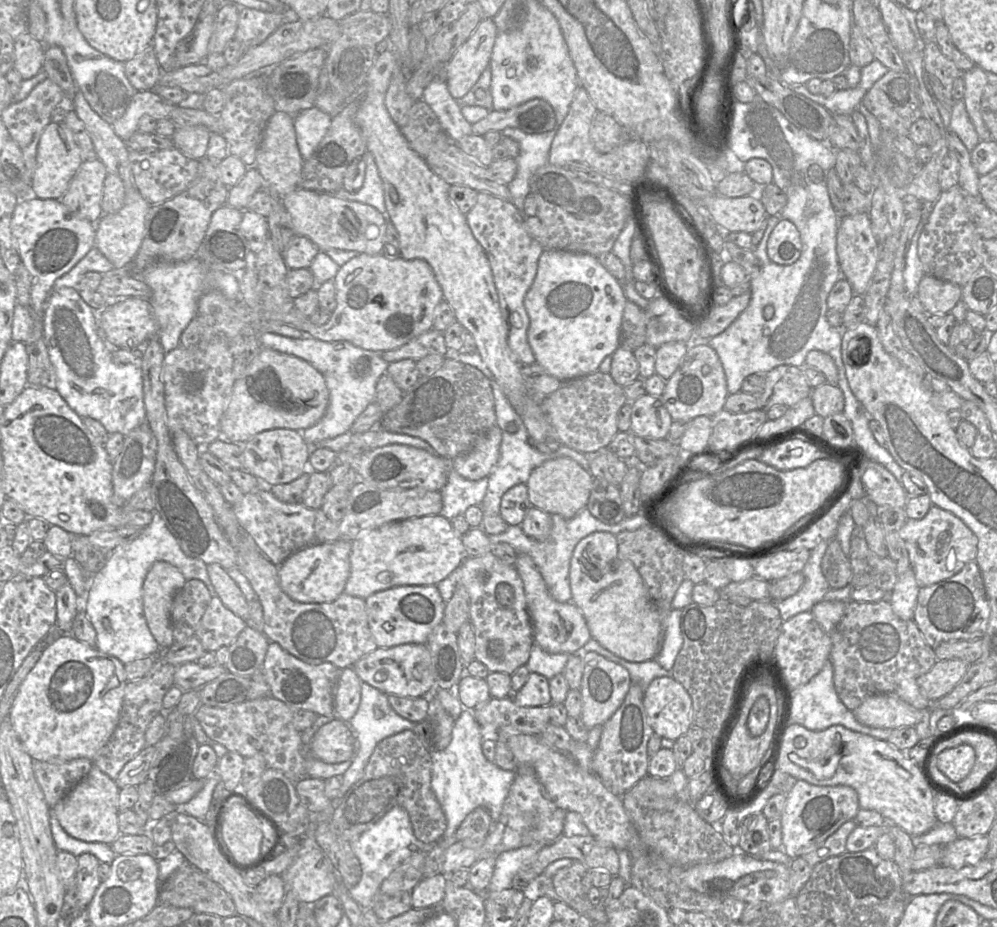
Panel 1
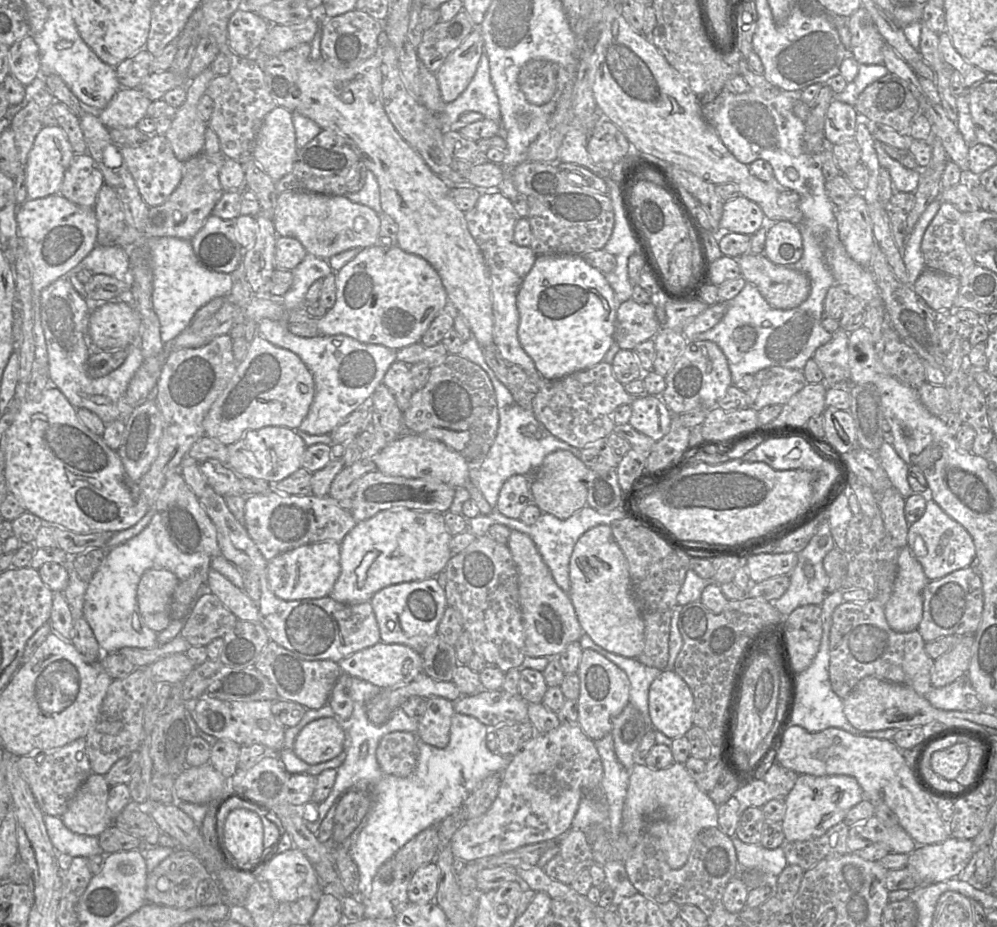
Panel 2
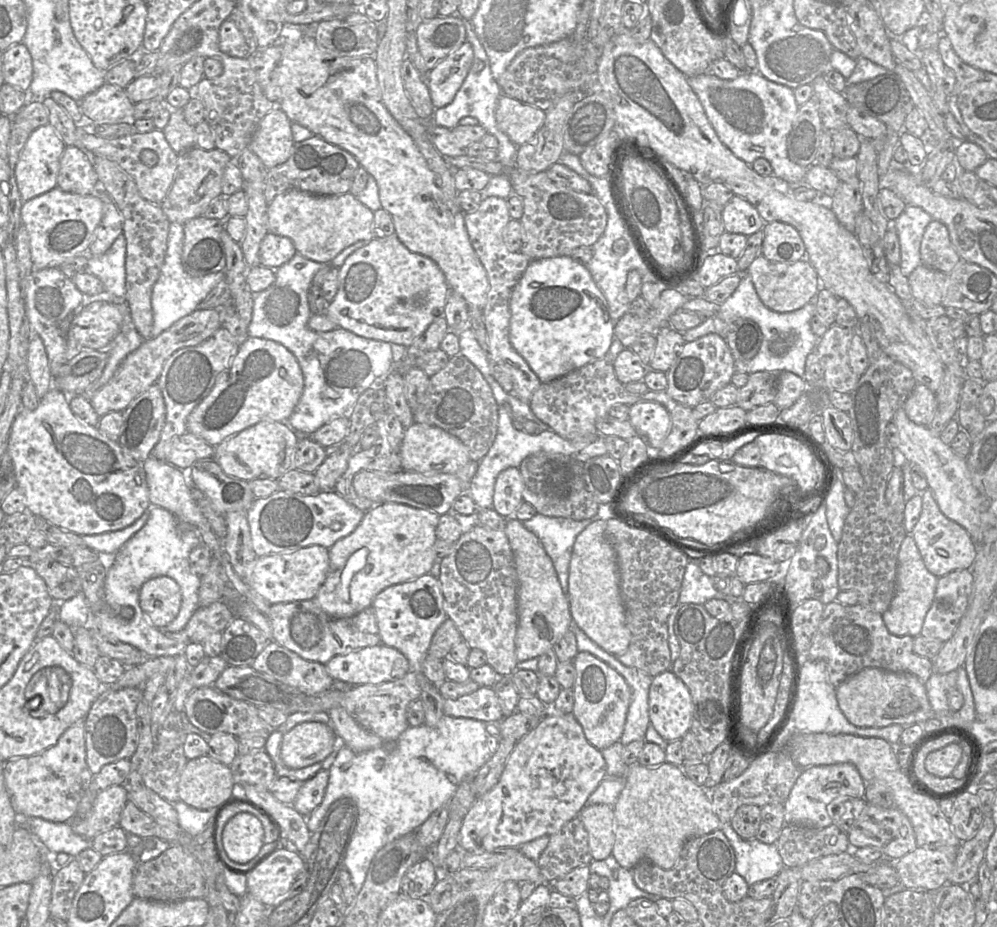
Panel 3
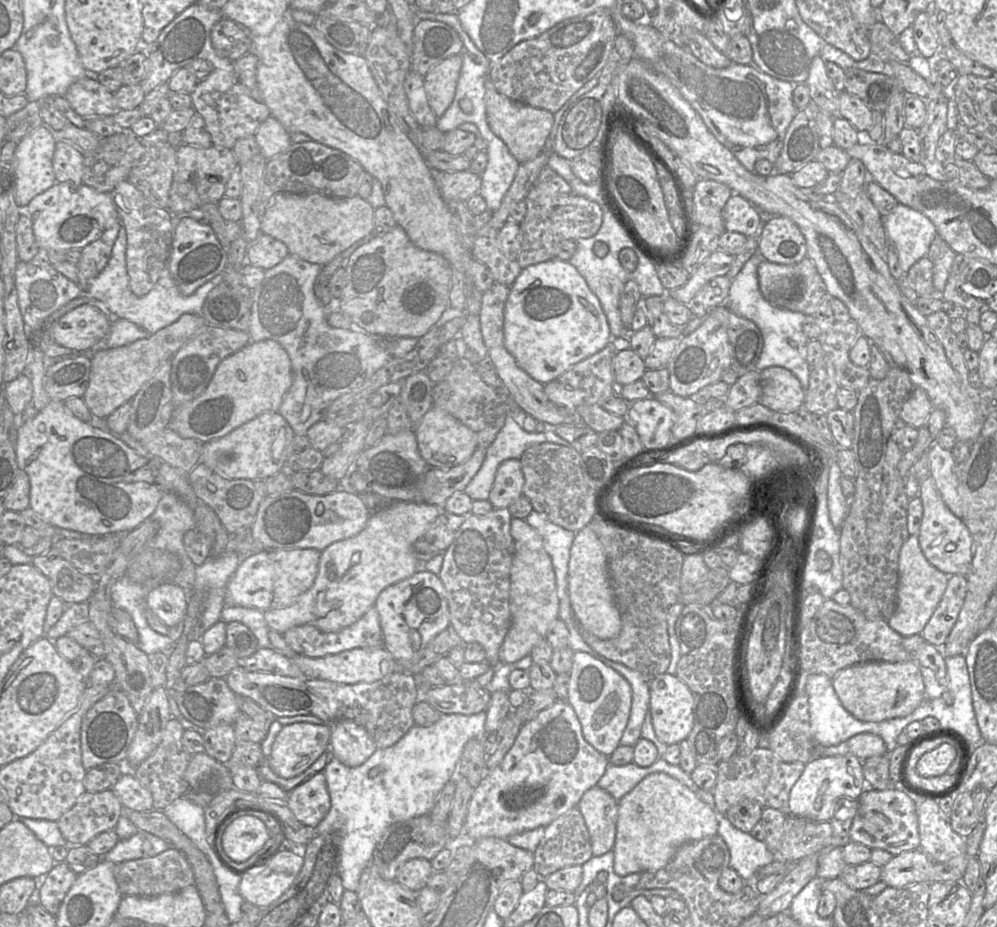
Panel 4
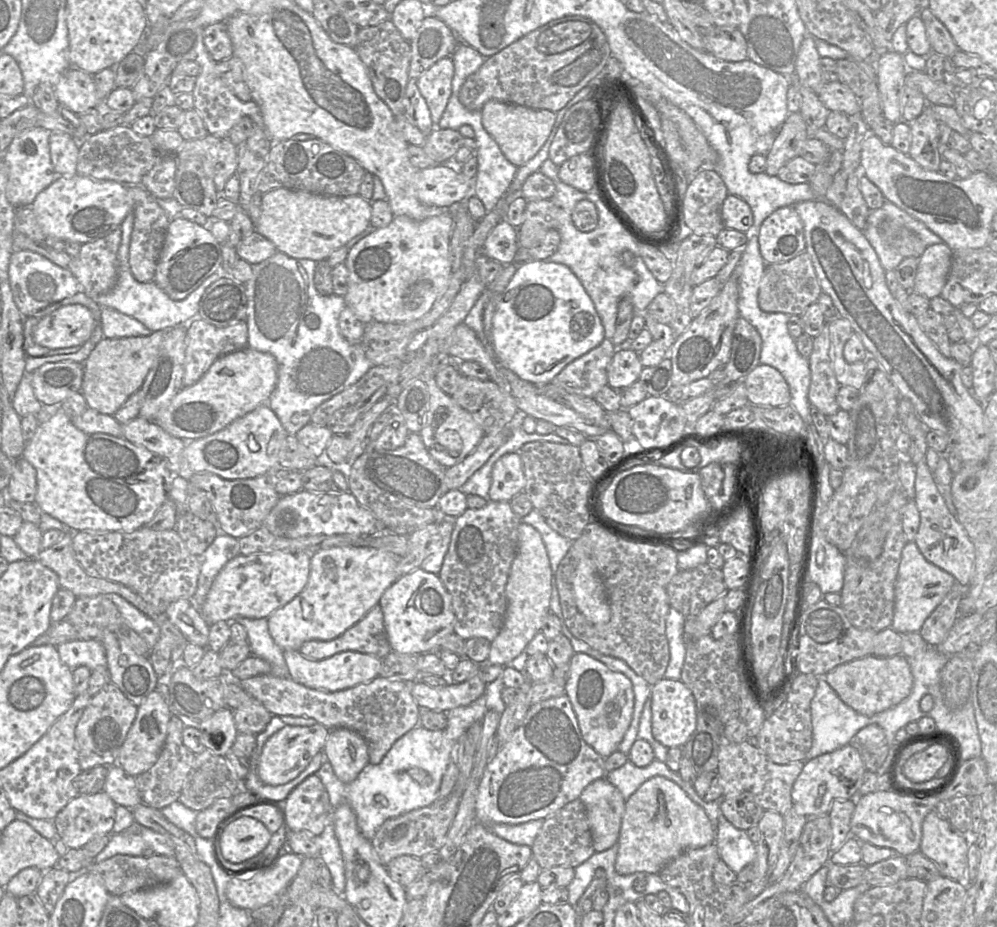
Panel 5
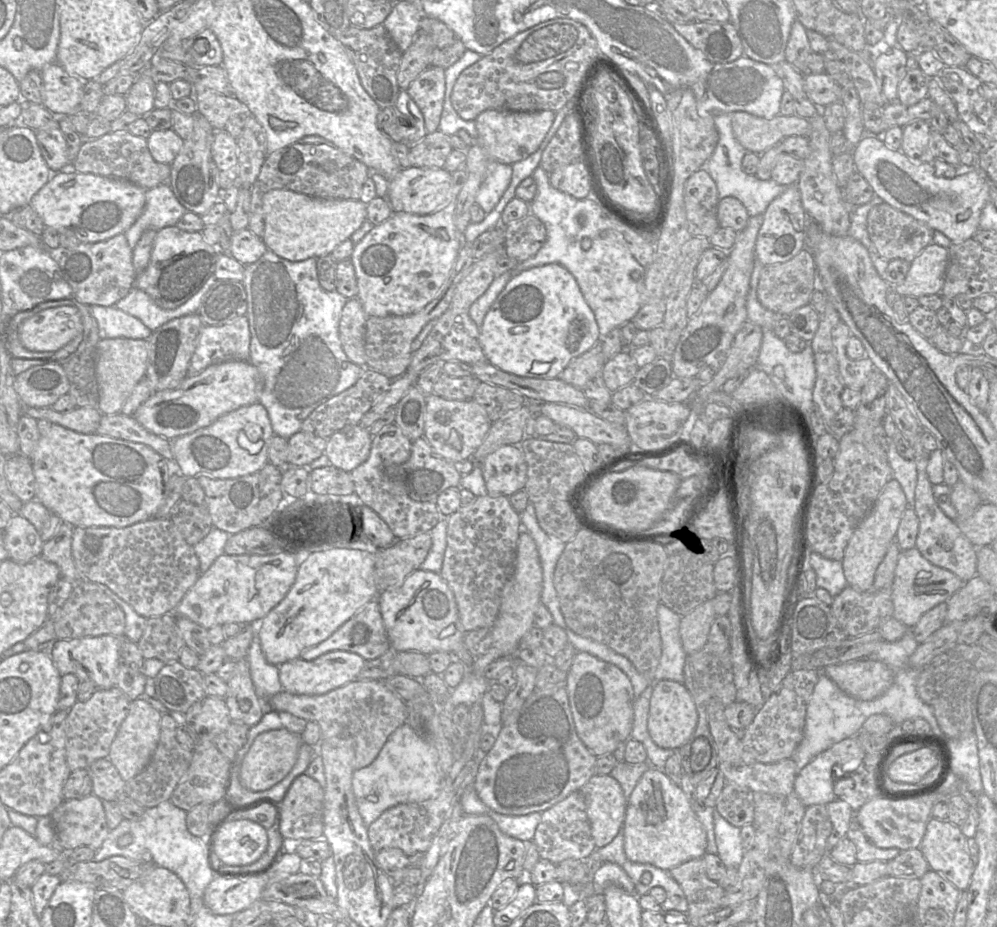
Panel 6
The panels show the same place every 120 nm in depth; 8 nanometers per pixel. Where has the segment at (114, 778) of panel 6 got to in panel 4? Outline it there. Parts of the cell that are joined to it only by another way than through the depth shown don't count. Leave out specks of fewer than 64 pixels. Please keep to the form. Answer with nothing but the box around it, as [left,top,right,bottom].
[109,768,154,811]

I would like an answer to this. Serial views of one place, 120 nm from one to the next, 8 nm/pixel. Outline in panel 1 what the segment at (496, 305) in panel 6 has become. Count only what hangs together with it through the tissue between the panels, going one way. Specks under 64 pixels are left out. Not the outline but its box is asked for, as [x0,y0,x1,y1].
[524,249,627,381]

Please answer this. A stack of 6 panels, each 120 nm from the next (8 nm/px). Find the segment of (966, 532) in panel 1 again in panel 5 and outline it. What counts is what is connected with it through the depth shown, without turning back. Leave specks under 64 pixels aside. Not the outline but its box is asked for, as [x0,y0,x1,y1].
[914,460,975,588]

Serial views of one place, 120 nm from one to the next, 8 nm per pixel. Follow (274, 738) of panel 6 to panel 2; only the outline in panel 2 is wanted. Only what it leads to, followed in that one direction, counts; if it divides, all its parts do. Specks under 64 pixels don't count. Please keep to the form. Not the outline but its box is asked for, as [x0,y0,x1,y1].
[293,717,346,765]

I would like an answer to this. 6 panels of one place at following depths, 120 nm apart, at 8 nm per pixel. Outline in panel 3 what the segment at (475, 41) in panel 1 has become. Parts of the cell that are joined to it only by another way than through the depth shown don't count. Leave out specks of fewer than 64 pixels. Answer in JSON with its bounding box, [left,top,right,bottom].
[424,41,473,109]

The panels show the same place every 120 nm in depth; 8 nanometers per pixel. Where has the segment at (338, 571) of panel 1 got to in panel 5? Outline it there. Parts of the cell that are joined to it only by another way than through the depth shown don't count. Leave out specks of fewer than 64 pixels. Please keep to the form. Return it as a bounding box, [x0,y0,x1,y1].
[200,552,311,624]

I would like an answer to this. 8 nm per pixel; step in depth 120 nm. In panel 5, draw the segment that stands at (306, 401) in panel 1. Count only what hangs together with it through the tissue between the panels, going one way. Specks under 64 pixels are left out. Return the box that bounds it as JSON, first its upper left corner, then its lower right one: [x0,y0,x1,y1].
[154,346,278,441]

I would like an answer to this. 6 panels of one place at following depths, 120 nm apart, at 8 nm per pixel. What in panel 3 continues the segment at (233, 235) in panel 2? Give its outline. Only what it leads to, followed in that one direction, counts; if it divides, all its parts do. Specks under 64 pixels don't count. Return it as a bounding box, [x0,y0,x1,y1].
[181,216,226,276]

